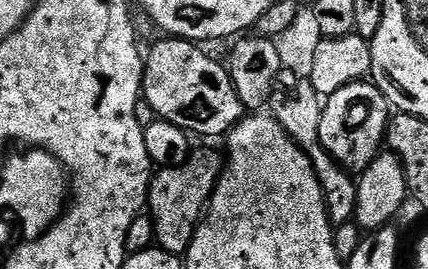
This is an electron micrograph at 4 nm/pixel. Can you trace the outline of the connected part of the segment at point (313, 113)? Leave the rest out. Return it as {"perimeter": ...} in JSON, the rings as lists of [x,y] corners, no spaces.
{"perimeter":[[[307,78],[301,80],[301,85],[294,92],[274,91],[267,105],[273,119],[279,122],[285,133],[307,154],[325,195],[325,212],[329,215],[329,223],[336,226],[350,223],[357,215],[357,180],[354,173],[347,171],[321,144],[319,122],[322,107],[323,97]]]}

